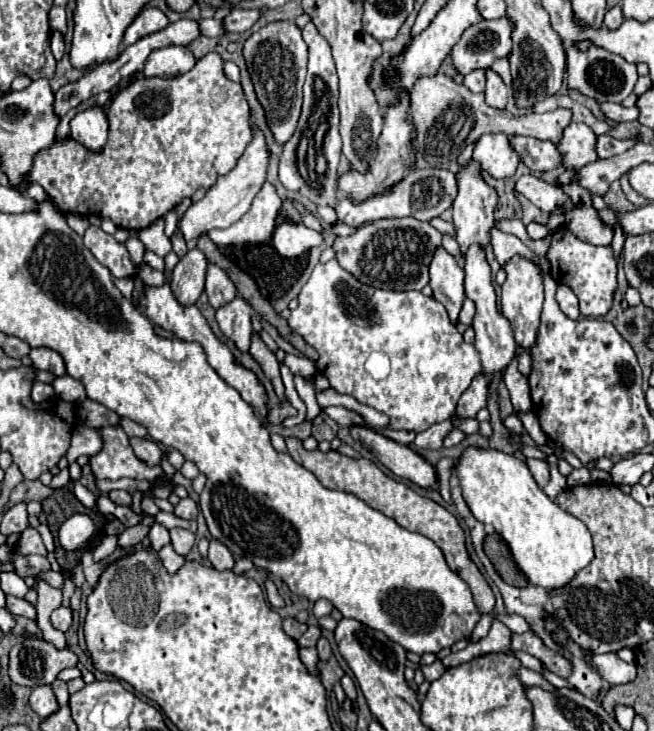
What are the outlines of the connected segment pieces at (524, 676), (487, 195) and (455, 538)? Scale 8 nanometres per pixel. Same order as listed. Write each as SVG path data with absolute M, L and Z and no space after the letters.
M519 667L519 669L517 669L517 677L519 677L519 679L523 681L523 685L527 685L527 687L539 685L539 687L543 687L543 689L547 689L547 691L555 691L555 687L553 687L551 683L543 681L543 677L541 677L537 671L531 671L531 669L525 669L525 667Z
M469 159L455 173L455 177L457 177L457 197L453 201L453 223L457 227L457 243L461 245L461 259L459 259L461 267L465 263L467 247L473 245L473 243L487 245L489 243L489 229L495 225L493 211L495 211L499 195L497 195L497 191L493 187L489 187L485 183L485 179L483 179L481 173L483 171L479 169L479 163L475 159Z
M287 437L287 449L289 449L289 455L299 463L303 465L307 471L311 471L319 483L327 489L335 489L335 491L347 491L347 493L353 493L357 495L359 499L363 499L367 505L371 505L373 509L381 511L383 515L395 519L401 527L409 529L409 531L415 531L415 533L421 533L425 537L429 537L445 555L445 561L449 565L451 571L455 571L471 589L473 597L475 597L475 605L479 607L481 613L491 613L493 611L493 605L495 605L495 597L493 597L493 591L491 587L487 585L485 577L479 573L477 565L469 559L467 555L467 549L465 549L465 533L461 529L461 525L457 523L457 519L445 509L441 507L439 503L435 503L433 499L427 499L419 493L415 493L409 485L405 483L399 483L391 477L387 477L373 461L369 459L349 459L347 455L341 455L339 451L329 451L329 453L323 453L319 449L315 451L307 451L301 443L301 439L297 437Z

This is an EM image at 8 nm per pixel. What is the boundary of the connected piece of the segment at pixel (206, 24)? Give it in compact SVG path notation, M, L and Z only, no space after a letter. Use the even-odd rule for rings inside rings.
M203 19L201 23L201 33L205 37L223 37L227 31L223 29L223 19Z

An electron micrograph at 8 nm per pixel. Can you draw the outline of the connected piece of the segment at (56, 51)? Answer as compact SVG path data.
M53 31L51 34L51 50L57 61L64 55L64 38L58 31Z

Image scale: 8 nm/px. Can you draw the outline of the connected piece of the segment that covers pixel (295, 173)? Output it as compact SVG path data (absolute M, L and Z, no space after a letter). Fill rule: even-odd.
M313 23L305 25L303 39L309 47L309 71L303 87L303 111L293 137L283 147L283 155L279 161L279 179L285 185L285 189L297 191L317 205L333 207L337 203L335 177L337 177L337 165L341 157L337 71L335 71L331 47L319 35Z

